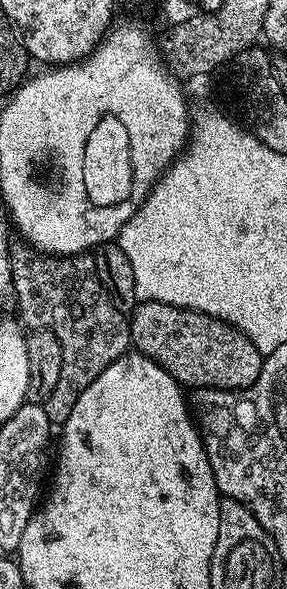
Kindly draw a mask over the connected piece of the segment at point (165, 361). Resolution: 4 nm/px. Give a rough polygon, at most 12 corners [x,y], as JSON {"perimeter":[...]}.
{"perimeter":[[157,301],[135,352],[181,387],[243,391],[265,354],[217,317]]}

